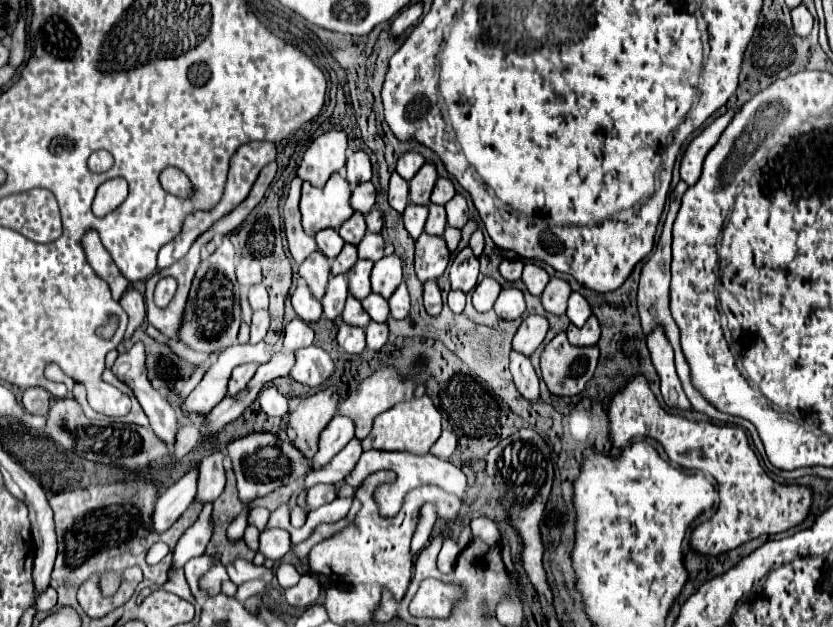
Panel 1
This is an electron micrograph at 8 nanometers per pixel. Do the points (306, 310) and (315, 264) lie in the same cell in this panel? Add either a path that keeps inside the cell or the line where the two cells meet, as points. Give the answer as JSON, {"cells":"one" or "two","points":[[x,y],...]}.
{"cells":"two","points":[[300,279],[305,280],[307,286],[309,287],[309,290],[311,291],[311,294],[313,294],[313,296],[318,301],[320,301]]}

